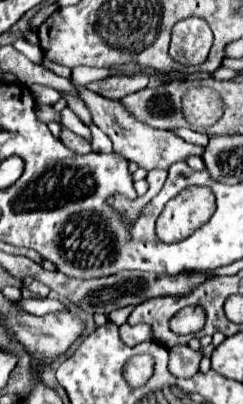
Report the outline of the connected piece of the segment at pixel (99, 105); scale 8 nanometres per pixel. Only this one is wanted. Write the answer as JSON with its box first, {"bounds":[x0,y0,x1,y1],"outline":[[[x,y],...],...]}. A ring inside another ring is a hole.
{"bounds":[74,85,204,171],"outline":[[[74,85],[74,89],[78,89],[80,99],[86,103],[86,107],[92,115],[92,123],[110,137],[110,141],[114,145],[114,153],[126,157],[128,161],[138,163],[146,171],[150,171],[150,169],[168,169],[172,163],[184,161],[190,155],[202,155],[202,151],[204,151],[204,147],[186,143],[182,137],[178,137],[172,131],[154,129],[154,127],[138,121],[136,117],[132,117],[132,113],[126,111],[126,107],[120,101],[104,99],[98,93],[90,93],[90,89],[86,89],[82,85]]]}

